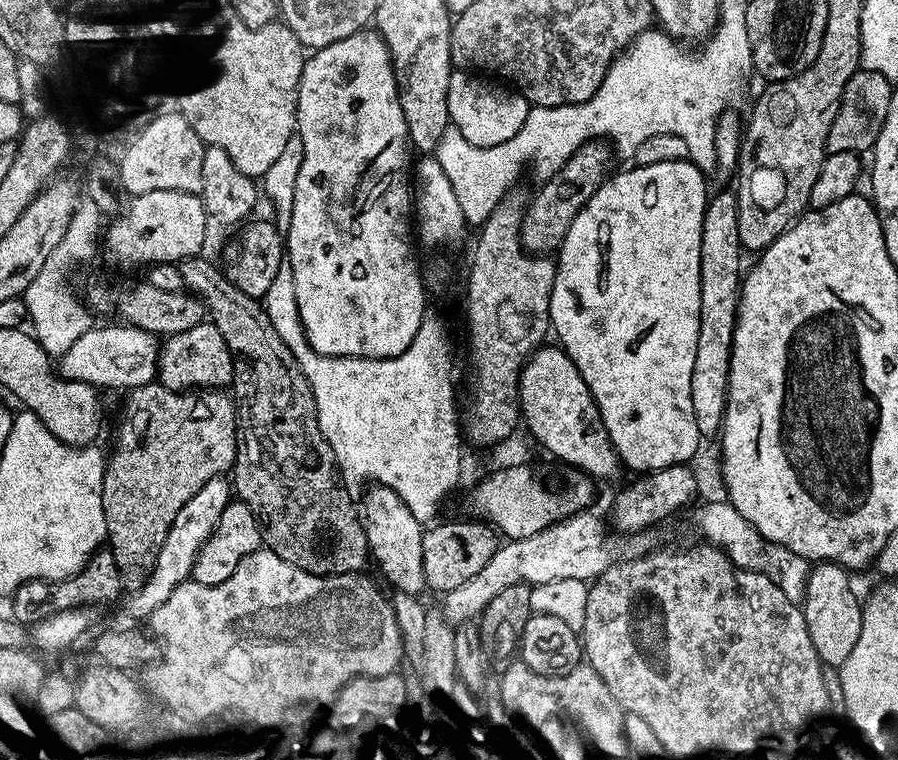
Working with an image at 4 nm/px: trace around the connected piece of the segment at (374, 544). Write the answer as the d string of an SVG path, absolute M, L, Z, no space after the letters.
M372 486L369 489L364 496L364 504L362 500L362 519L371 559L374 564L376 560L381 574L393 584L396 592L420 596L426 588L422 570L422 542L425 533L422 522L410 514L407 506L389 488Z

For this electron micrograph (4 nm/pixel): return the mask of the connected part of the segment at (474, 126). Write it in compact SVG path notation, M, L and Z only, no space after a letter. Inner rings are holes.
M468 70L453 71L448 91L448 118L451 127L458 129L468 144L489 148L514 138L522 130L530 105L520 91L499 92L494 85L479 78L484 79Z

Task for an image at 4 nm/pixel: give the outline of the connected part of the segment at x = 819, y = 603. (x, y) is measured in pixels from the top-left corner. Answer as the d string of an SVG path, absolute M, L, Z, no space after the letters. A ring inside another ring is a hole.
M817 563L809 571L802 605L806 630L810 630L810 642L814 642L814 650L818 650L821 664L829 664L838 669L842 662L846 662L846 658L850 658L850 650L854 650L858 634L862 634L862 600L856 597L852 580L848 576L851 575L839 564Z

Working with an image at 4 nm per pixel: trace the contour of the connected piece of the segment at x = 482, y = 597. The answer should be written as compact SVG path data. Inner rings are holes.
M581 510L563 520L557 520L538 534L530 534L530 538L501 543L490 562L486 562L486 566L482 566L482 570L478 570L470 582L458 586L458 590L450 590L443 597L444 619L453 626L467 620L475 621L491 600L515 584L535 586L554 582L558 578L578 578L591 582L612 567L621 555L619 552L619 546L604 533L603 522L592 510Z

